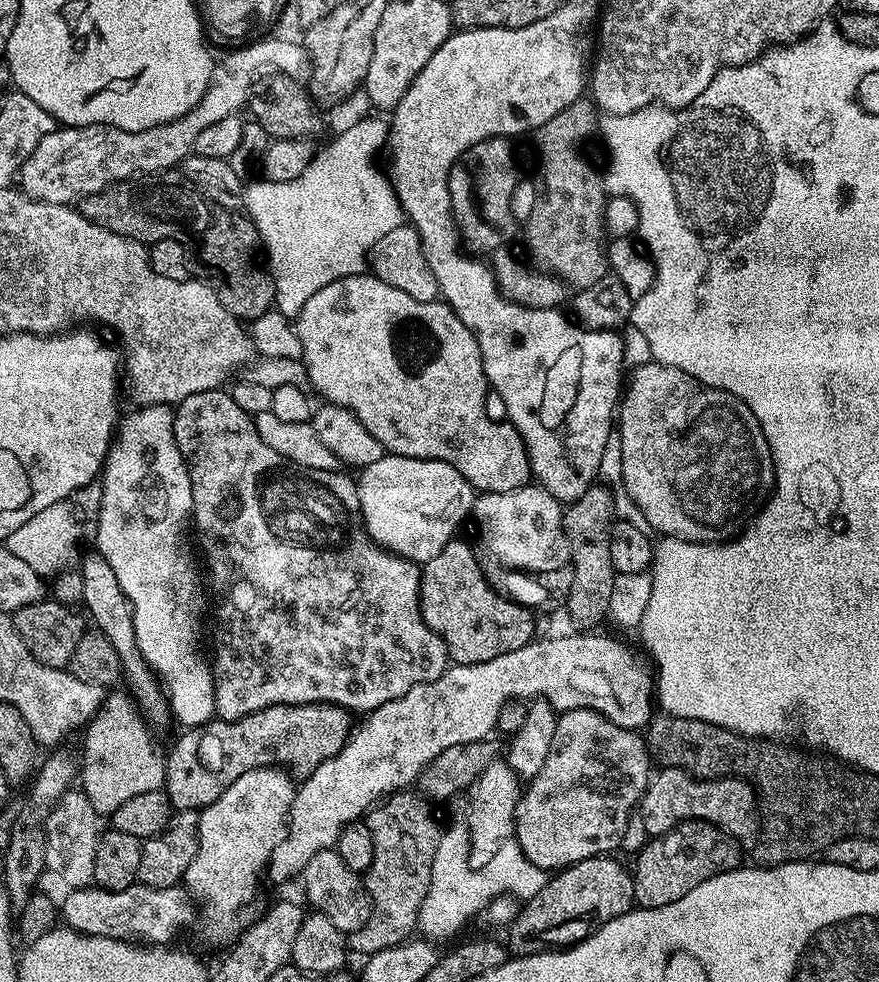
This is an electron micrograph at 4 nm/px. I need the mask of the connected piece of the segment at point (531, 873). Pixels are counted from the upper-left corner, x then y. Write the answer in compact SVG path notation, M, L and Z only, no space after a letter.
M509 842L500 849L499 854L490 858L486 866L474 868L463 855L447 856L447 851L437 852L432 867L432 889L422 902L420 911L419 931L429 941L448 940L456 936L476 915L483 913L497 896L512 896L521 901L529 900L550 878L545 869L539 868L534 862L522 854L515 842Z

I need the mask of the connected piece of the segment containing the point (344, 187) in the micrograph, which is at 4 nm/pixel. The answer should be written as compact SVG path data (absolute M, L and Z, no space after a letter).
M387 119L384 120L356 120L349 128L344 128L324 149L317 151L312 157L312 163L306 166L306 170L302 170L302 174L298 174L298 178L290 178L290 182L273 182L263 178L257 179L257 184L252 184L243 189L242 192L242 208L246 213L252 225L258 230L260 242L263 251L268 251L268 261L266 267L272 273L272 281L276 287L276 303L275 311L281 312L283 316L295 318L300 315L300 311L306 302L310 302L310 298L314 294L318 294L318 290L322 290L324 286L330 286L330 282L334 282L338 278L346 278L347 276L359 276L365 271L366 261L369 259L374 242L378 242L378 238L382 238L386 234L390 234L390 230L394 230L398 225L405 223L406 217L404 209L400 206L400 200L396 196L395 190L392 188L391 179L387 175L384 176L376 169L376 155L387 145L390 135L390 124Z

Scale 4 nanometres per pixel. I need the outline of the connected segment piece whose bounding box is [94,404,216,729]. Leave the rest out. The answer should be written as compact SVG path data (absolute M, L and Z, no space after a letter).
M150 404L137 407L136 412L132 412L119 421L116 435L112 444L108 447L108 456L104 459L102 475L99 477L100 484L100 517L96 520L96 544L95 551L110 562L110 570L114 570L118 578L118 586L126 594L126 598L132 607L132 617L134 618L134 634L138 638L138 650L148 667L156 673L161 689L168 701L168 711L173 721L184 724L185 729L199 728L201 724L207 724L209 720L216 716L216 703L214 702L214 678L212 677L212 665L209 657L204 657L204 652L200 649L200 619L204 612L200 607L204 600L200 597L200 580L196 577L196 564L192 561L192 556L188 553L188 544L184 541L184 535L190 532L190 521L192 520L192 487L190 486L190 474L182 454L178 450L178 442L174 438L174 412L167 404Z

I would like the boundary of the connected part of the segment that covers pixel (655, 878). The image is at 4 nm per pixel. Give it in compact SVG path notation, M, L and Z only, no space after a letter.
M689 820L670 829L666 834L653 836L640 852L636 868L631 869L634 882L634 901L642 908L657 908L678 902L682 894L690 894L694 886L723 872L741 867L737 841L720 828L705 820Z

